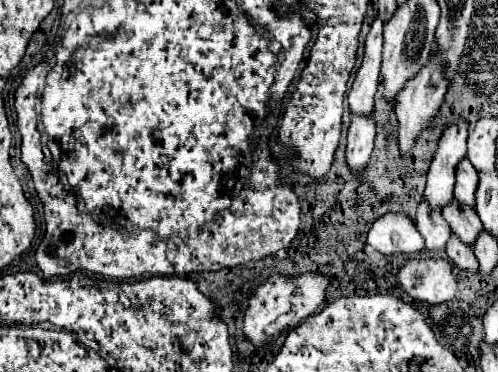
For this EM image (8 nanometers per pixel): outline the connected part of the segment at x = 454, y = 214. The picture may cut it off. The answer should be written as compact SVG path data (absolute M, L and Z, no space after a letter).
M456 200L454 204L450 204L450 208L442 210L444 220L450 224L452 234L456 234L466 246L474 248L476 240L482 234L482 222L478 220L476 212L470 212L470 208L462 208Z

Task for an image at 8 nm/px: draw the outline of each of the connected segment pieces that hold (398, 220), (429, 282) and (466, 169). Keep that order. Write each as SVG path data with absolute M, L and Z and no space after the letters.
M384 214L378 218L372 224L366 242L386 258L396 254L418 256L424 250L424 240L416 230L416 224L404 214Z
M410 260L398 280L410 298L428 306L446 304L456 296L456 276L448 260Z
M464 160L458 164L458 176L456 176L456 188L454 188L454 198L462 206L476 208L476 190L478 190L478 172L470 164L470 160Z

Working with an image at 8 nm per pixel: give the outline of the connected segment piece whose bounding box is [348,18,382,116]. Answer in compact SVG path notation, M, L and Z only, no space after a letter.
M376 18L368 36L366 50L360 70L356 72L354 84L348 94L350 112L354 116L372 116L374 114L374 94L378 88L378 68L382 62L382 22Z

